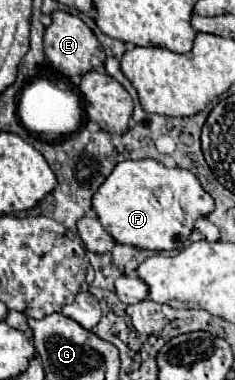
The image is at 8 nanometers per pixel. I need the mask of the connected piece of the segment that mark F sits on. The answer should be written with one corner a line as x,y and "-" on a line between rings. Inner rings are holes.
142,159
118,163
92,197
92,209
116,243
152,251
174,251
186,243
194,223
212,213
214,201
192,171
168,169
154,159

